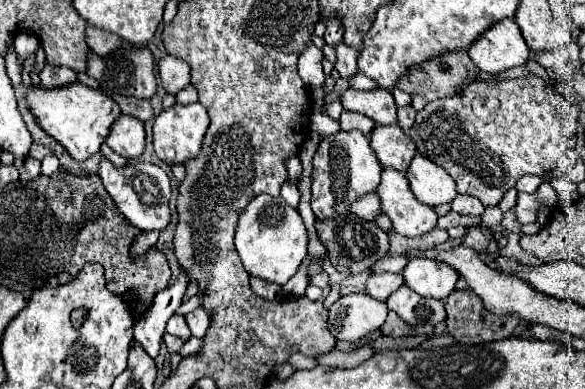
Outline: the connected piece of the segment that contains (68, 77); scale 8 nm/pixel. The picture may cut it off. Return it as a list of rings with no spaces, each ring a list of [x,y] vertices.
[[[44,66],[44,70],[40,72],[40,80],[42,80],[42,86],[48,90],[48,88],[64,88],[64,86],[70,86],[74,82],[78,82],[78,76],[74,70],[70,68],[54,68],[54,66]]]

